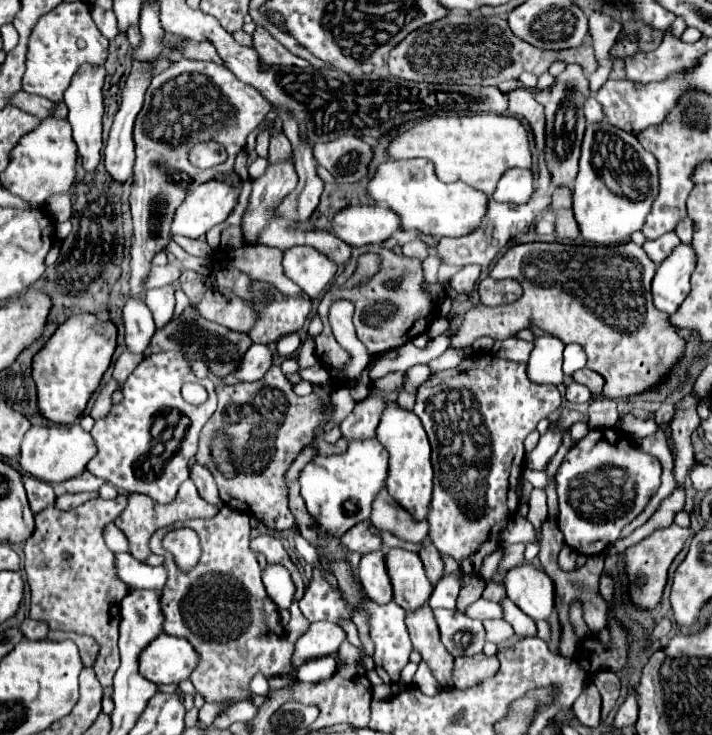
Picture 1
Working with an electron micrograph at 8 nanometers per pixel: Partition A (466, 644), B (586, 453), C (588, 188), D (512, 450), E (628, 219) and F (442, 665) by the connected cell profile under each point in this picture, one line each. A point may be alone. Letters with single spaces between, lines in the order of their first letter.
A
B
C E
D
F

